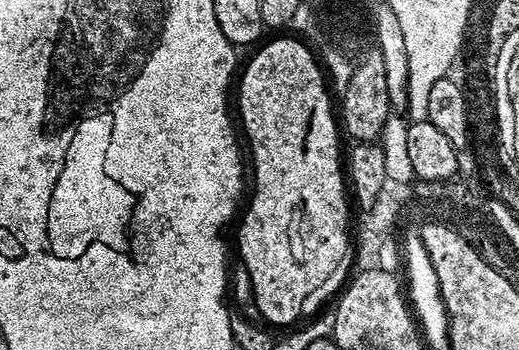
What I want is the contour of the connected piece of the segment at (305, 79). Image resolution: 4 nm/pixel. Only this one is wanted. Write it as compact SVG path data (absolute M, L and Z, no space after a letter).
M289 37L265 41L259 47L261 50L245 66L243 63L238 74L240 91L234 94L235 105L236 102L240 105L238 122L244 125L244 134L252 149L252 166L256 169L256 187L252 190L244 219L243 214L239 219L240 231L236 234L239 261L248 273L261 319L265 323L286 326L284 328L299 323L299 318L315 315L321 309L319 306L345 285L350 274L349 195L346 193L346 174L342 169L340 138L336 135L338 118L332 115L329 83L317 55L313 51L312 55L299 37Z

